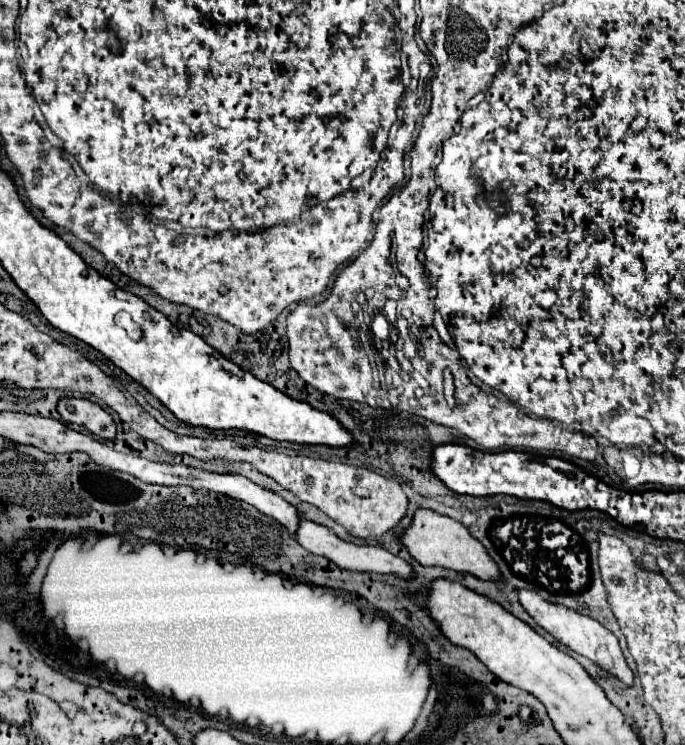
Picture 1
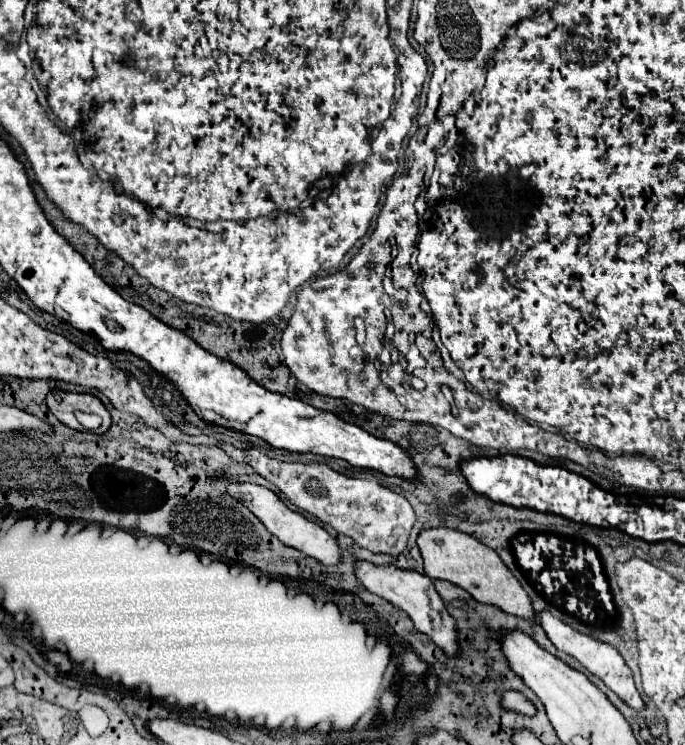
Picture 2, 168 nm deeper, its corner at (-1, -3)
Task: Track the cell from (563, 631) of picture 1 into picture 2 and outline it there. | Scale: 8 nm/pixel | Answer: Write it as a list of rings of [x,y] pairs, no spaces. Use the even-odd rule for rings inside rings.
[[[541,611],[541,613],[539,613],[539,623],[541,623],[541,627],[545,629],[549,641],[551,641],[559,651],[565,651],[565,653],[573,655],[587,671],[591,671],[593,675],[597,675],[597,677],[599,677],[611,691],[615,691],[629,707],[633,707],[633,709],[643,709],[643,707],[645,707],[645,705],[643,705],[643,699],[641,699],[641,695],[639,695],[639,691],[635,689],[633,673],[631,673],[631,669],[627,667],[627,663],[623,661],[621,653],[619,653],[615,647],[611,647],[611,645],[607,645],[607,643],[603,643],[603,641],[591,637],[591,635],[583,635],[581,631],[577,631],[577,629],[573,629],[571,625],[563,623],[561,619],[553,617],[549,611]]]

